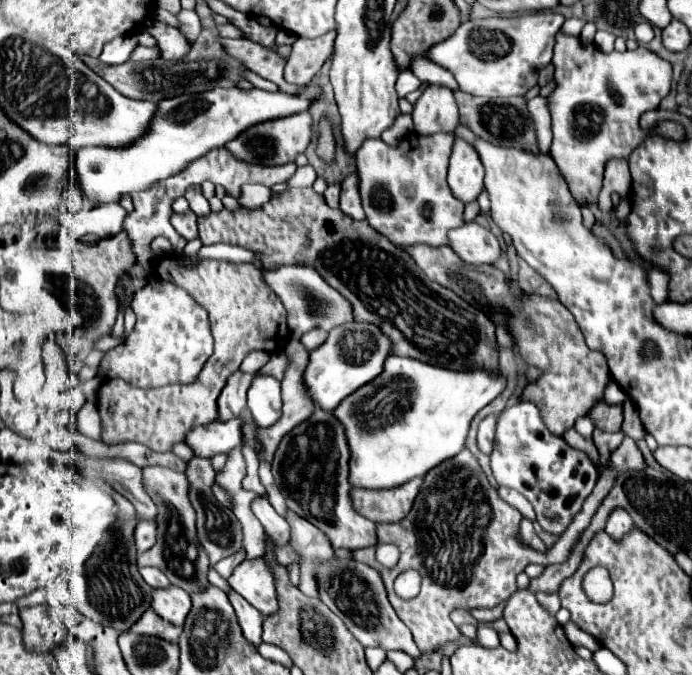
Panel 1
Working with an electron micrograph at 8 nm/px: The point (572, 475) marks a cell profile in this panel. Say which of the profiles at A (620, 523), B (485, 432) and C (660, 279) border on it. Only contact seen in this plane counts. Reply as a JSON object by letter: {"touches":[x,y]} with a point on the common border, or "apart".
{"A":"apart","B":{"touches":[494,436]},"C":"apart"}

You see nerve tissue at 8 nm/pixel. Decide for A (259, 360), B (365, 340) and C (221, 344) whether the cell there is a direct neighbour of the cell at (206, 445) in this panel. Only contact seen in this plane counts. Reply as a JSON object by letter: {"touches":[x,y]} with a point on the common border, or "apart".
{"A":"apart","B":"apart","C":{"touches":[198,426]}}

